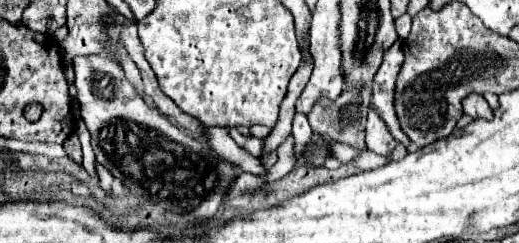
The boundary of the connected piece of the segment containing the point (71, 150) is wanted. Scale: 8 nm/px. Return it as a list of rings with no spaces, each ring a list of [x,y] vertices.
[[[71,134],[71,138],[63,144],[63,148],[65,148],[65,152],[77,162],[77,164],[81,164],[81,158],[83,158],[83,154],[81,154],[81,144],[79,144],[79,138],[77,138],[77,134]]]

